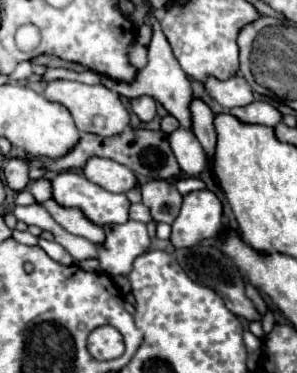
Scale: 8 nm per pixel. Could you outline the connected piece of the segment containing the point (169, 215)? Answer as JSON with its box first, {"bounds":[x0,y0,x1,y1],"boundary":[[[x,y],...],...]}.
{"bounds":[141,180,183,224],"boundary":[[[149,180],[141,186],[141,194],[155,222],[171,224],[177,218],[183,196],[169,180]]]}

